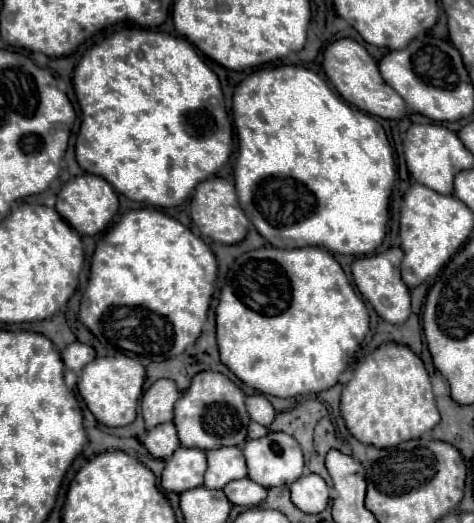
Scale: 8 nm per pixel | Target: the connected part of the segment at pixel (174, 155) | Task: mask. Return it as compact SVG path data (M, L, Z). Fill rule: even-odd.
M140 27L122 29L82 55L72 81L82 109L76 161L132 201L176 207L232 153L232 125L222 105L220 81L182 37Z

